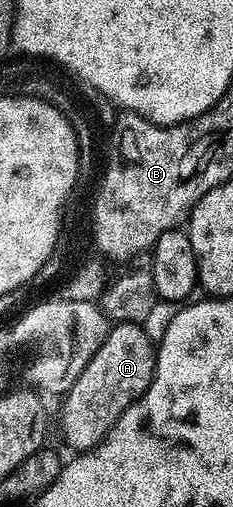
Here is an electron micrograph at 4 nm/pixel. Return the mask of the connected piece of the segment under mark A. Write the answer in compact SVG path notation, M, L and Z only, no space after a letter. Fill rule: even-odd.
M116 324L109 327L98 354L86 362L78 382L64 393L60 408L60 436L73 453L90 452L106 438L118 418L150 386L156 373L157 345L140 324Z

